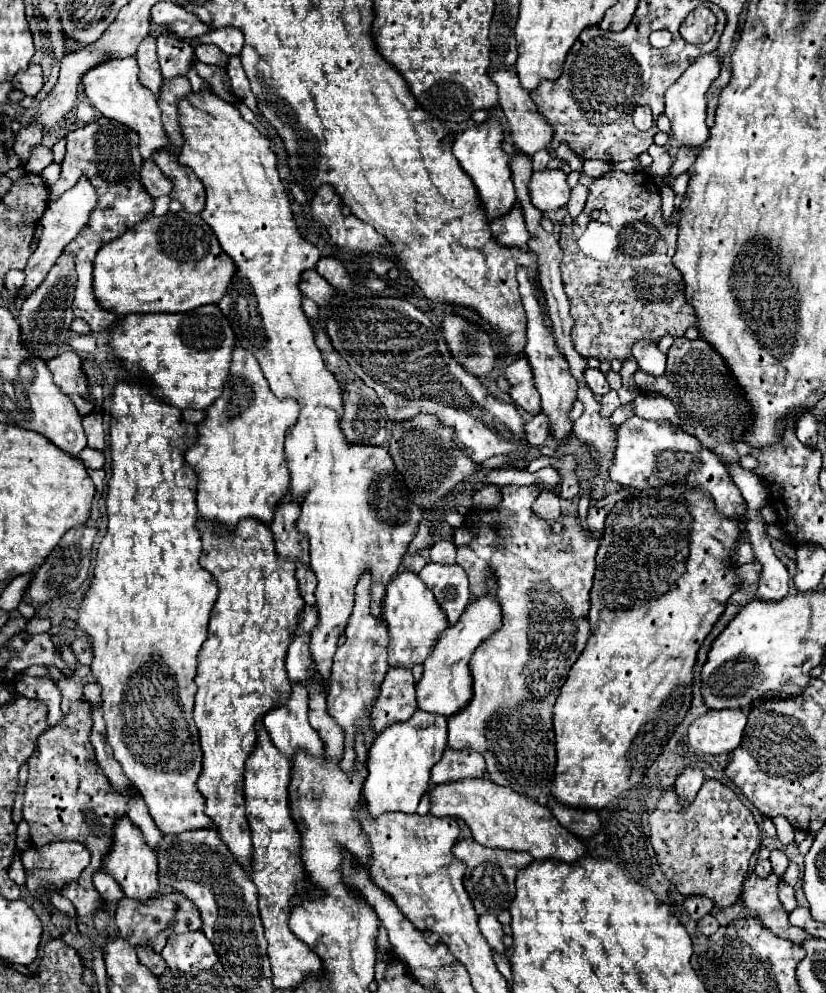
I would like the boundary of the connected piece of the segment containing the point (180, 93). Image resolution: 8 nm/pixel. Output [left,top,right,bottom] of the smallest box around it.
[159,76,191,150]

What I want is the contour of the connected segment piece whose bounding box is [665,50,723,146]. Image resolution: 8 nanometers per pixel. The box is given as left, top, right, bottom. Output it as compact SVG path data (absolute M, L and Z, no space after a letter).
M715 50L713 54L701 54L699 60L695 60L683 76L667 88L665 92L665 114L671 120L671 134L677 138L679 144L689 144L689 146L703 146L705 140L709 138L709 128L705 124L705 108L707 100L705 94L711 88L711 84L717 80L721 72L721 58L719 52Z

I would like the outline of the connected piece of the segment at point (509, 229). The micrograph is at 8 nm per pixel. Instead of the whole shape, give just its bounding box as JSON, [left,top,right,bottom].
[491,204,531,246]

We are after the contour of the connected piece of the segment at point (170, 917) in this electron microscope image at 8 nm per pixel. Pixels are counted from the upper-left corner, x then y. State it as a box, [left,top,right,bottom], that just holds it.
[115,890,201,954]

